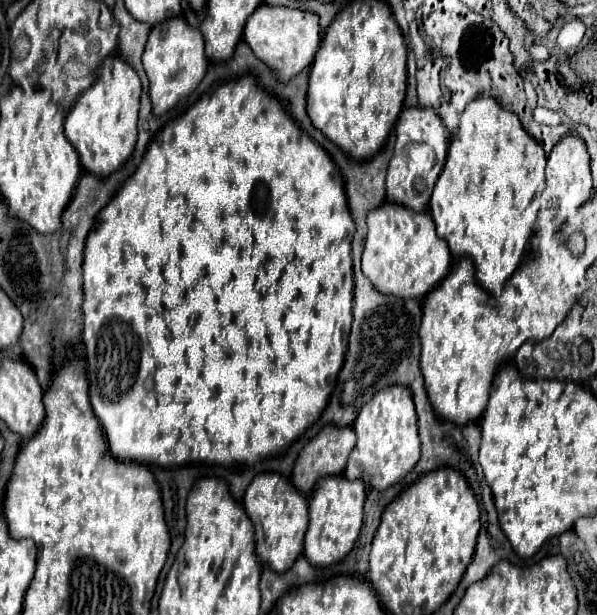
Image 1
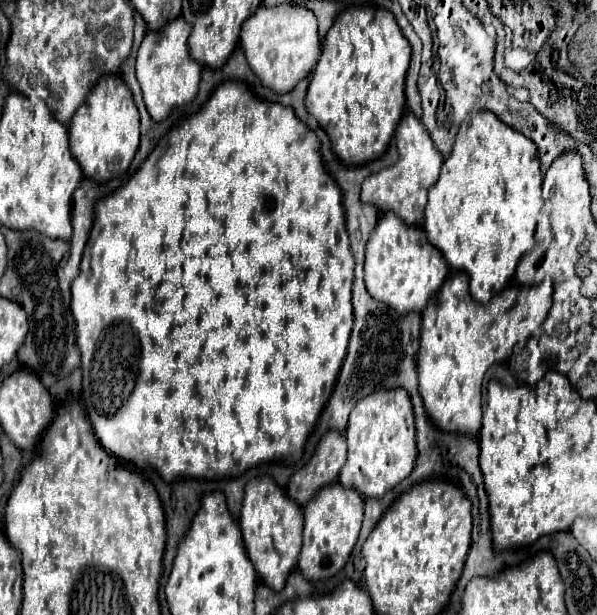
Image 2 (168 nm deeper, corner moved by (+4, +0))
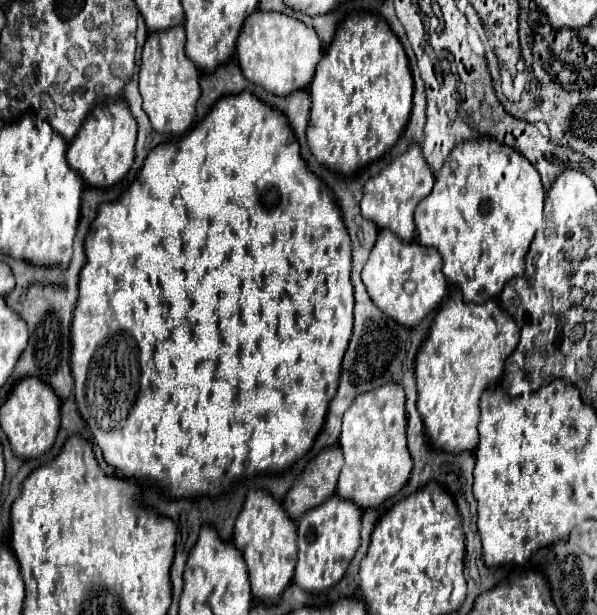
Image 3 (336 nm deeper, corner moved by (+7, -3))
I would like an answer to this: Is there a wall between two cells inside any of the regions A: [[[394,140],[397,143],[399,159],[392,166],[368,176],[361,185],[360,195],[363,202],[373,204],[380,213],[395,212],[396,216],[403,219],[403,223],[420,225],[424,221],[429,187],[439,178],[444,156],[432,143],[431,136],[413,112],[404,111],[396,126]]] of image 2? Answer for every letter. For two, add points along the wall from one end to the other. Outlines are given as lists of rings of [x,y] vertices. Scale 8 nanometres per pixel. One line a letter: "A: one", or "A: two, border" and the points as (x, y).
A: one

